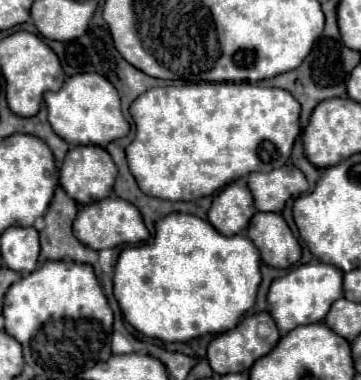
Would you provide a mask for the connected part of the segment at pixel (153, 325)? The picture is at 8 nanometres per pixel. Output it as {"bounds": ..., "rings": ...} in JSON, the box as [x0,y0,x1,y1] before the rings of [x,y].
{"bounds":[114,213,260,343],"rings":[[[168,213],[158,219],[155,229],[154,237],[124,247],[114,267],[114,297],[124,319],[142,335],[164,343],[190,341],[236,327],[238,319],[254,307],[260,285],[260,255],[254,243],[244,235],[226,237],[208,221],[190,213]]]}

